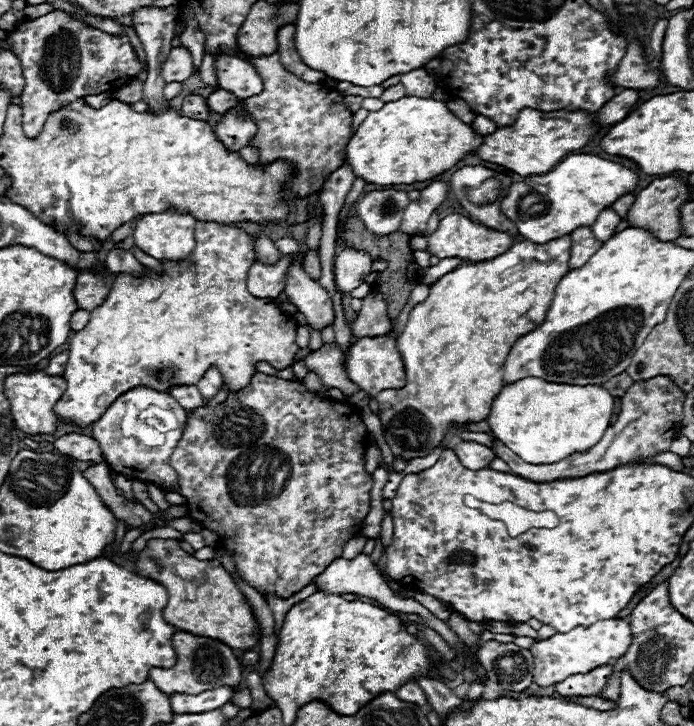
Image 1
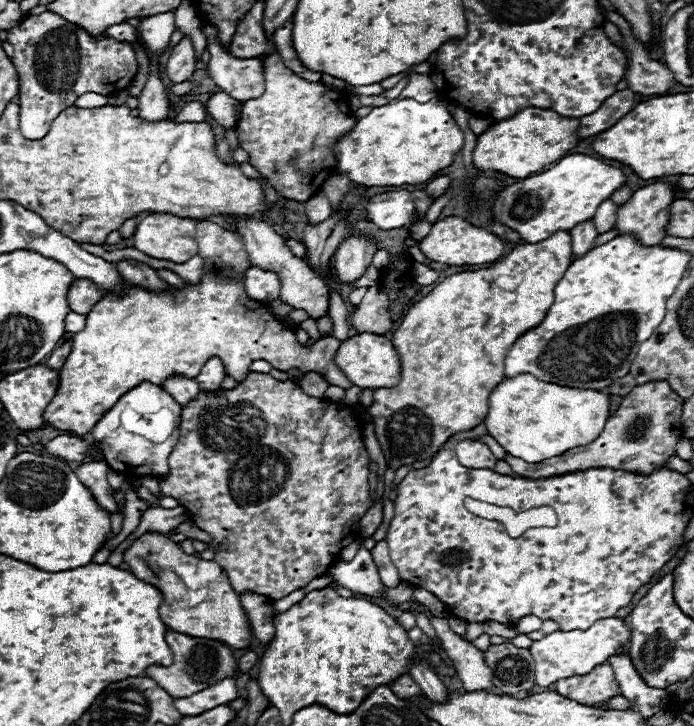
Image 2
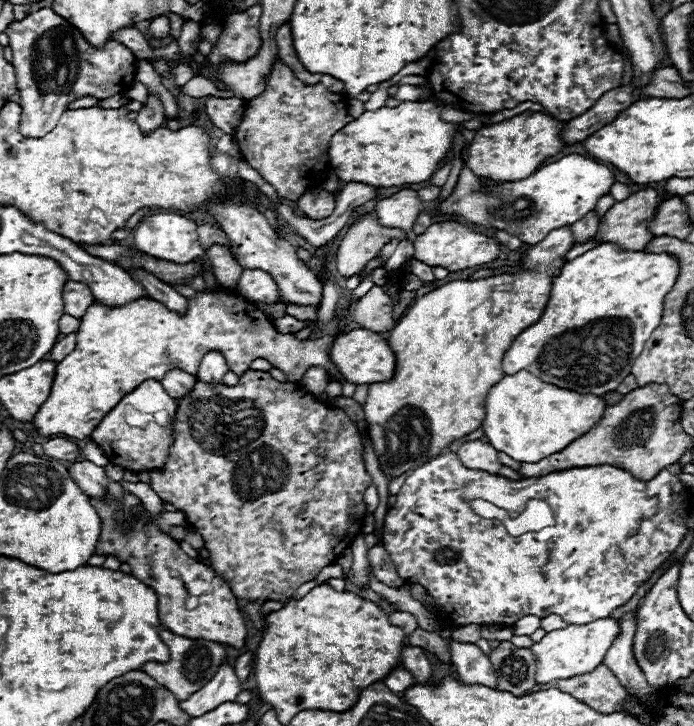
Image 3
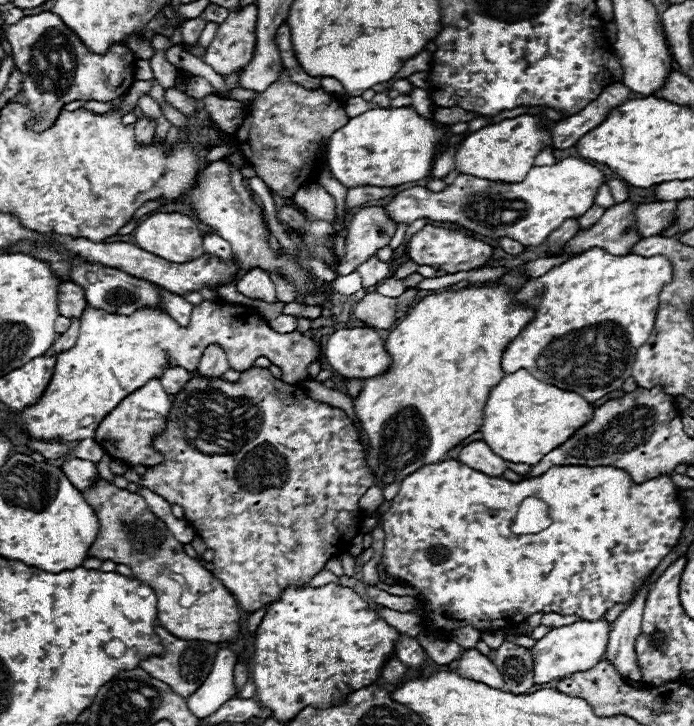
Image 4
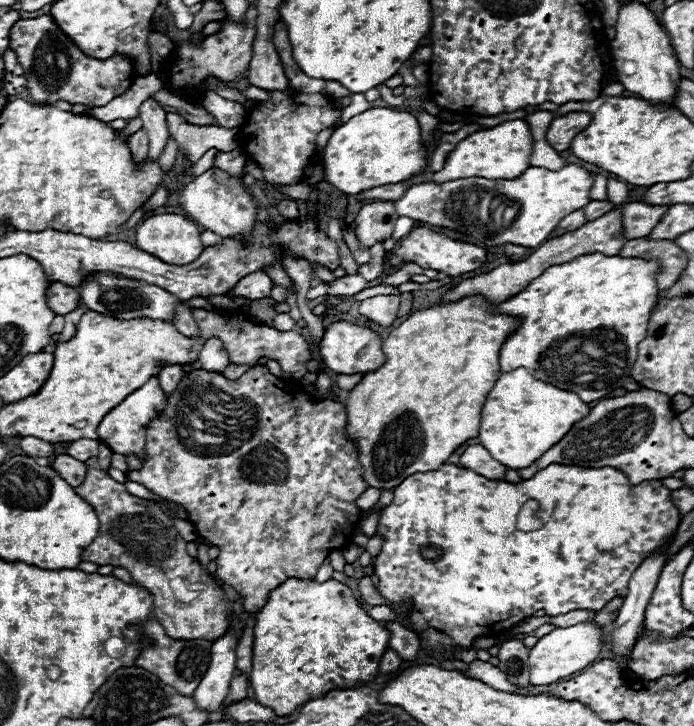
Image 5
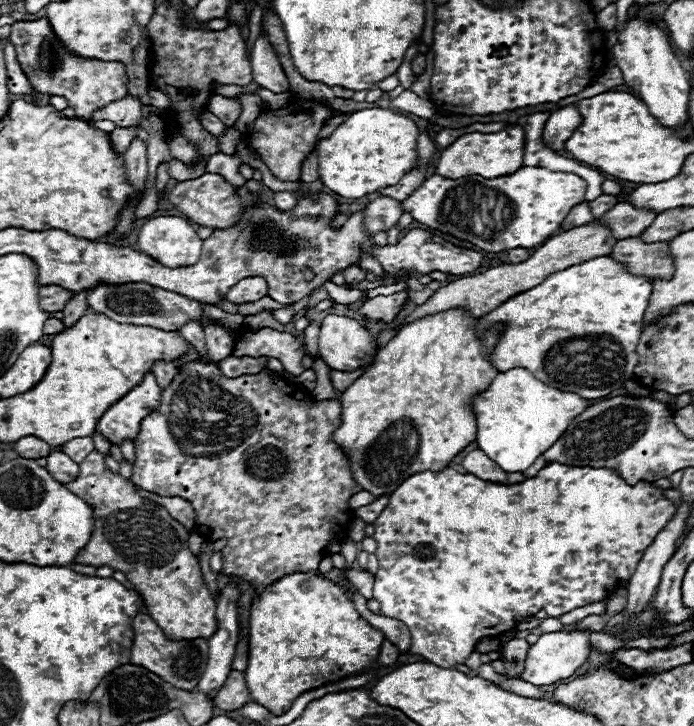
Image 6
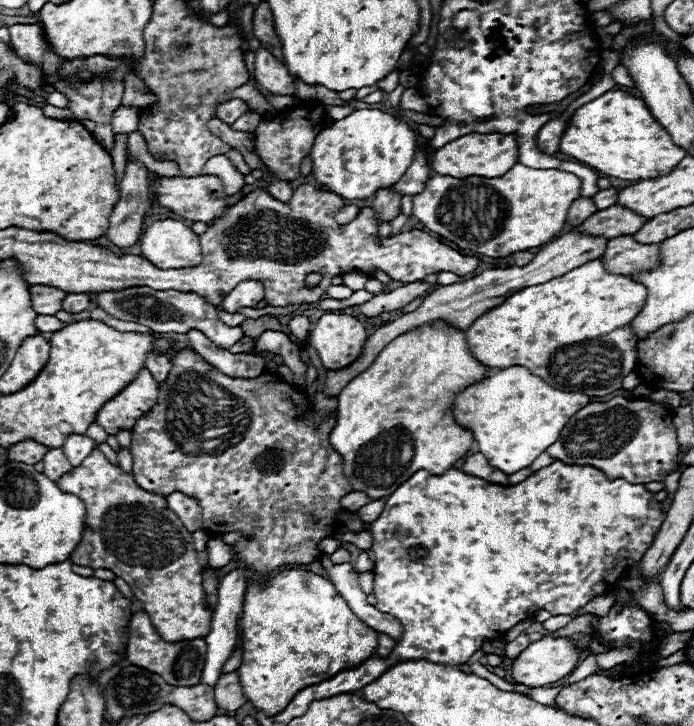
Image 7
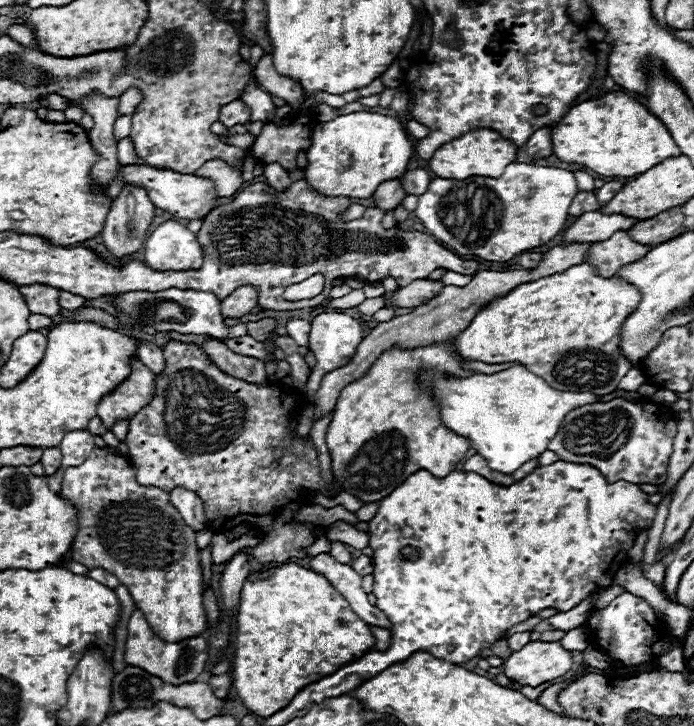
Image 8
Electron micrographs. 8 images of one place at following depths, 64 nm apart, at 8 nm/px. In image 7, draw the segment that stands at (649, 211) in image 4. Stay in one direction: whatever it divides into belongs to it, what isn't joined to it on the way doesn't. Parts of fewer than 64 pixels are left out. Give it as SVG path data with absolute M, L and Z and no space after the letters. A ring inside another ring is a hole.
M610 206L606 210L594 212L588 220L584 220L574 230L578 230L578 234L594 234L594 236L610 240L610 238L616 238L618 234L632 236L644 222L646 218L630 212L628 208Z

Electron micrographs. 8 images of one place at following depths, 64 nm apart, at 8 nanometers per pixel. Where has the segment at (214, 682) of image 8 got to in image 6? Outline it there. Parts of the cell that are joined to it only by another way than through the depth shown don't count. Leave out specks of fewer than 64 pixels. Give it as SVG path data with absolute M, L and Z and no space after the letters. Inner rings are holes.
M232 670L224 682L224 686L218 690L214 704L220 710L238 710L238 706L244 706L246 702L250 702L250 694L244 682L244 674L238 670Z

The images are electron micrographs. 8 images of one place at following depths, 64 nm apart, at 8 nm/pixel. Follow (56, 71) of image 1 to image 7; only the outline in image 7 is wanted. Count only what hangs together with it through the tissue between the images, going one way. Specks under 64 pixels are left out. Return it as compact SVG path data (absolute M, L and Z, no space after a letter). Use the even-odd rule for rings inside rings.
M14 24L8 30L12 46L24 62L38 62L44 66L44 72L54 72L58 68L58 62L64 60L54 54L44 40L40 24ZM56 78L48 80L54 90L66 94L68 108L72 110L76 120L94 120L96 126L96 138L106 146L106 152L112 154L114 148L114 132L112 132L112 114L120 106L120 96L124 92L124 86L120 82L104 84L104 82L78 82L74 88L70 88L64 82L58 82Z

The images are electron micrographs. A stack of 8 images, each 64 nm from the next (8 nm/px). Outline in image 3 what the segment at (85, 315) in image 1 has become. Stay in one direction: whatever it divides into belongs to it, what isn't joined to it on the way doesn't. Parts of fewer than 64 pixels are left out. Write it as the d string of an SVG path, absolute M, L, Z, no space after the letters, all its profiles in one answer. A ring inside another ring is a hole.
M64 314L64 316L60 318L60 326L58 326L58 330L60 330L62 334L68 334L68 332L78 330L78 326L80 326L80 320L78 320L78 318Z

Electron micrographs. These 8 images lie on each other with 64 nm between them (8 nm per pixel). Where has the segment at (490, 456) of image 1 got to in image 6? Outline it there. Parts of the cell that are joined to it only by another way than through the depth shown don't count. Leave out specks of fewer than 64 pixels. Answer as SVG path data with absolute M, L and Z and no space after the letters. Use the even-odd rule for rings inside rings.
M472 450L464 460L462 460L462 466L466 472L482 478L482 480L490 480L490 482L500 482L500 484L506 484L506 472L494 464L482 450Z

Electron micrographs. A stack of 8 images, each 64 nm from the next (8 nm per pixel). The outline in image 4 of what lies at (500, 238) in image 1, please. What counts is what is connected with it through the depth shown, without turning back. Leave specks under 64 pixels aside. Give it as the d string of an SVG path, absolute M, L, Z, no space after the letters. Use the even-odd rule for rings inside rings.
M424 226L410 238L410 242L406 246L406 254L410 260L414 260L420 266L432 266L436 270L444 270L446 274L456 274L456 272L468 272L468 270L484 266L492 256L492 248L488 244L474 240L470 236L464 236L462 232L456 232L456 230Z

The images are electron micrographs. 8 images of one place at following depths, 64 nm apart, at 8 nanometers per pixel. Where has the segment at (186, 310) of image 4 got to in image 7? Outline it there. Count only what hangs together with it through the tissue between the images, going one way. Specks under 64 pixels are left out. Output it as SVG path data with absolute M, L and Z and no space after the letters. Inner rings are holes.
M190 330L188 334L190 346L212 366L216 366L222 374L232 376L232 378L258 378L264 368L266 360L262 356L252 356L252 354L232 354L228 350L222 350L214 346L202 332Z

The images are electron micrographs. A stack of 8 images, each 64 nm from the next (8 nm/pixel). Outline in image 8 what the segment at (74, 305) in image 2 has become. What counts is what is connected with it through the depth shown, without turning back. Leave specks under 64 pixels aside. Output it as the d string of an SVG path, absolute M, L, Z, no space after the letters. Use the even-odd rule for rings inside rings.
M28 284L20 286L18 292L22 294L28 310L32 314L44 314L44 316L54 316L60 312L58 304L58 290L46 284Z

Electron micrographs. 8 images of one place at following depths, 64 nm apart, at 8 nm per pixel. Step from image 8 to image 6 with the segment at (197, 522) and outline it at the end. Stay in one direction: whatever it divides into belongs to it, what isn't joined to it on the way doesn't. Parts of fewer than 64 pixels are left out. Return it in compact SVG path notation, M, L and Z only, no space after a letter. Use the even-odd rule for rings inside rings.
M158 496L158 504L162 504L170 512L170 516L174 520L178 520L184 528L188 528L188 530L196 528L196 510L192 508L192 504L188 500L178 498L178 496L172 496L172 498Z

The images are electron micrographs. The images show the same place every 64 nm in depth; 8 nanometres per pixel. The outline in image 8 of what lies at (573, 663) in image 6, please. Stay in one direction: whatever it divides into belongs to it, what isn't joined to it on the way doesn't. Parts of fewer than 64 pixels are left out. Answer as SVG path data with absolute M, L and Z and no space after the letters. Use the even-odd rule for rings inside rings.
M528 642L522 650L512 652L502 672L524 686L540 686L548 680L564 676L572 668L572 654L560 642Z

